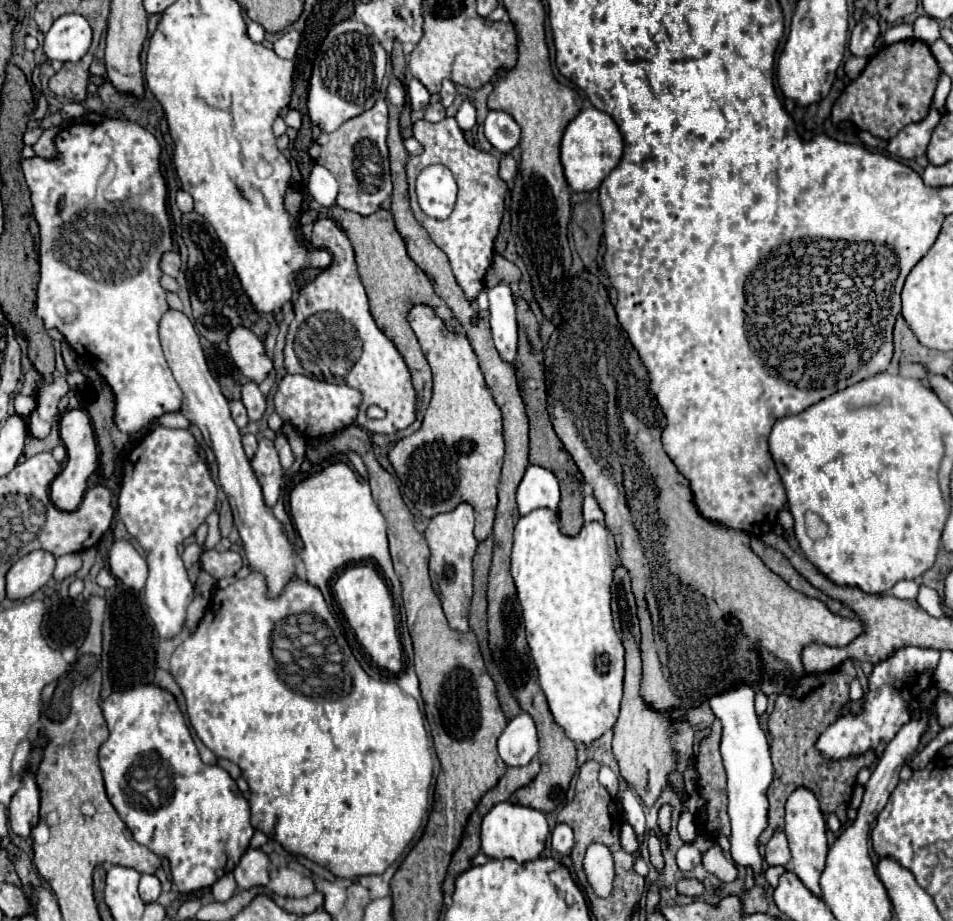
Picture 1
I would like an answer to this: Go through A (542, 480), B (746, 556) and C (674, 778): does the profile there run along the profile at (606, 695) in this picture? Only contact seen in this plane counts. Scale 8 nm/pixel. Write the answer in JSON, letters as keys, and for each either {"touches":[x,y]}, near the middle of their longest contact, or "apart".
{"A":{"touches":[539,507]},"B":{"touches":[611,538]},"C":{"touches":[621,640]}}

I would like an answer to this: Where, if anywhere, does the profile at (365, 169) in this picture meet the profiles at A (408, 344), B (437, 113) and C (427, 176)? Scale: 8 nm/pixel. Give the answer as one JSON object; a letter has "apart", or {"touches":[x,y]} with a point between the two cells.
{"A":{"touches":[356,211]},"B":"apart","C":"apart"}

